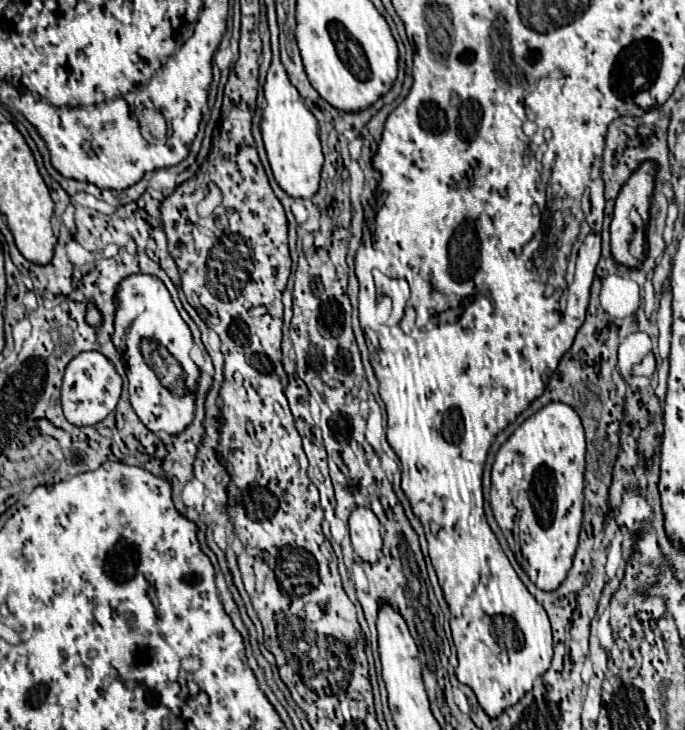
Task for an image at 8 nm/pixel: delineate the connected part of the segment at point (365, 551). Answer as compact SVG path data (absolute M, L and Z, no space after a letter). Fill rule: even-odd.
M355 507L349 515L351 543L363 561L375 561L381 551L381 525L369 507Z

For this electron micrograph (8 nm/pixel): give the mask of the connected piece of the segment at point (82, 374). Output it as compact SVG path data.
M87 351L87 353L77 355L67 365L63 387L61 387L61 405L69 423L77 427L97 425L117 407L119 395L121 395L121 377L107 357L95 351Z

